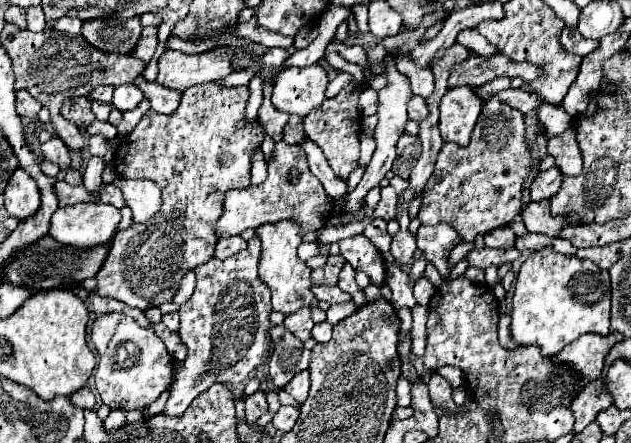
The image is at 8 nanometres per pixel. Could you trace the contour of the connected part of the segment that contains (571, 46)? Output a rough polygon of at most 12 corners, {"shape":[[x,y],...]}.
{"shape":[[576,29],[562,31],[562,47],[580,57],[592,53],[598,41],[584,39]]}

